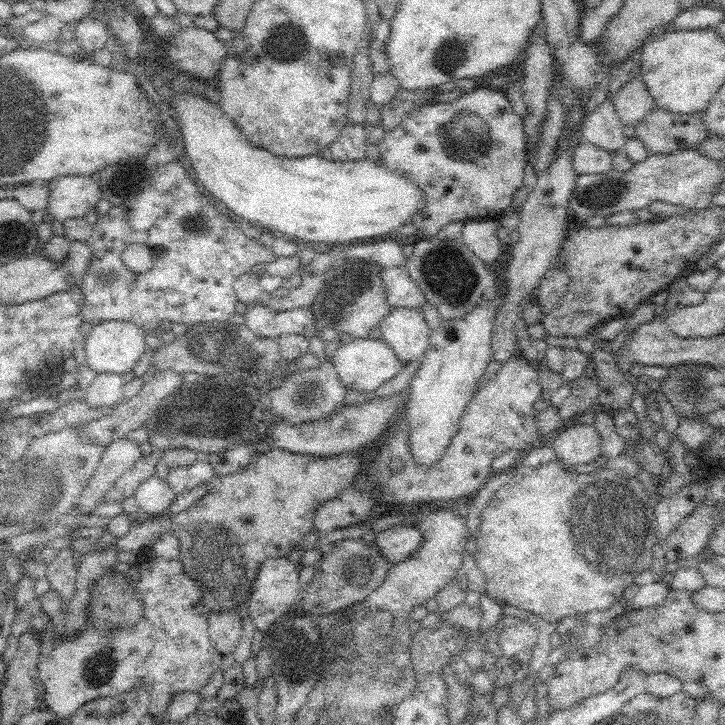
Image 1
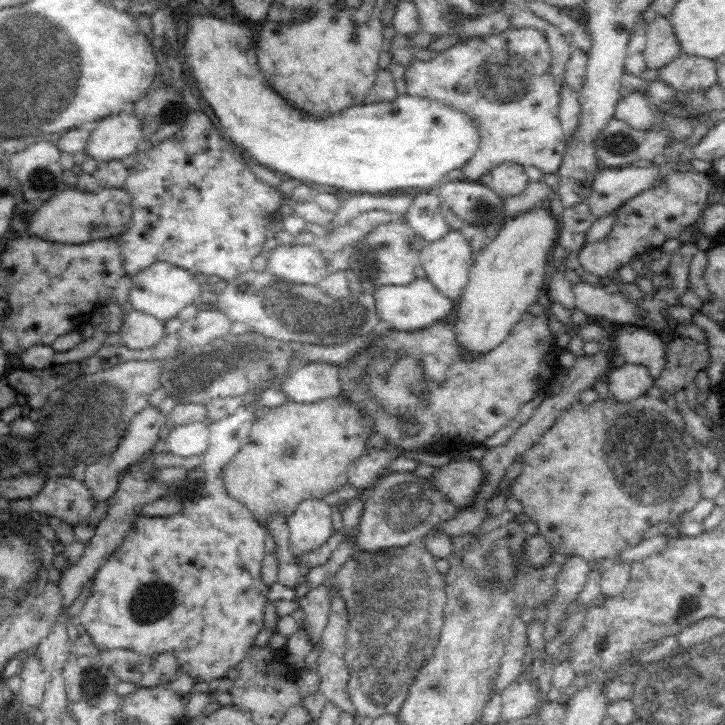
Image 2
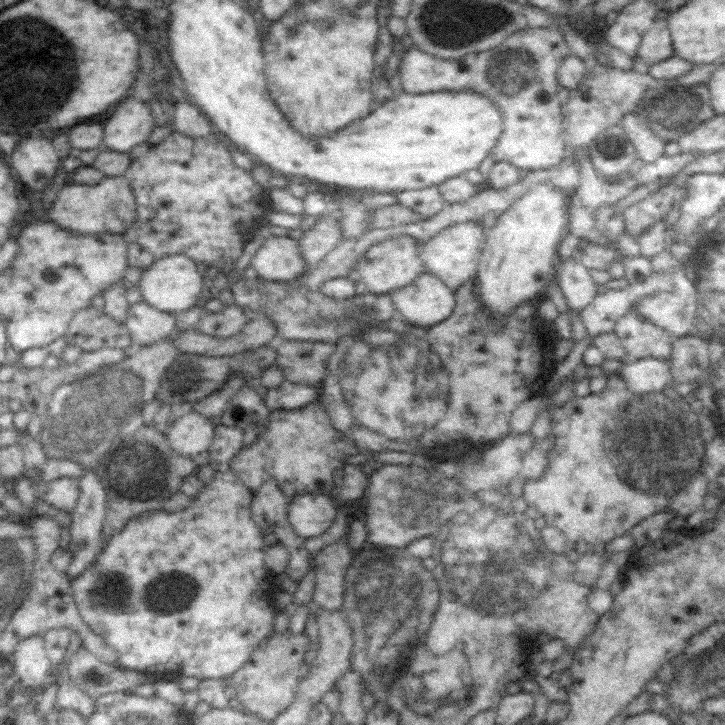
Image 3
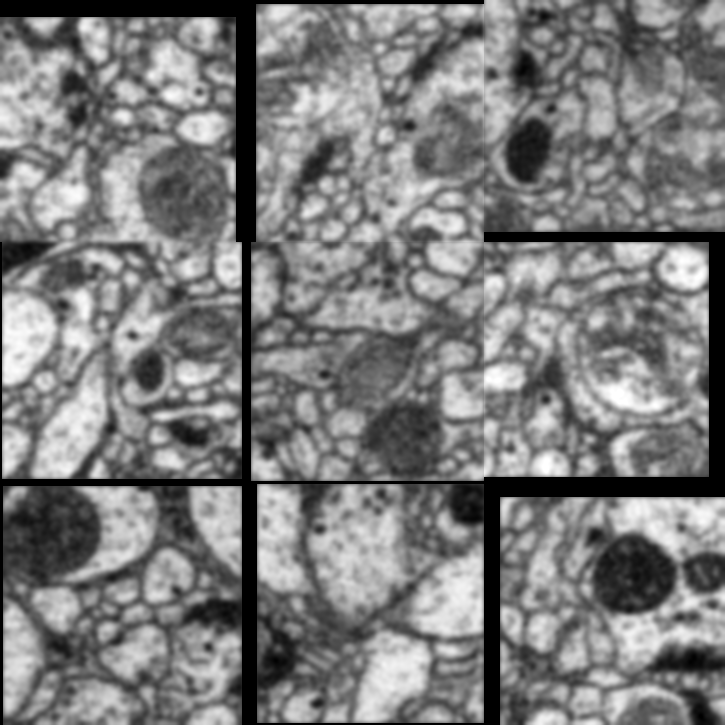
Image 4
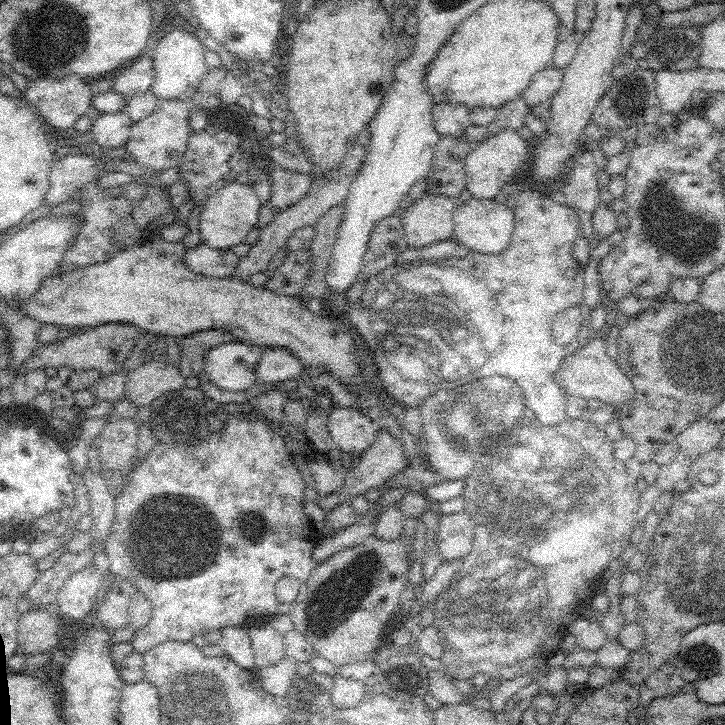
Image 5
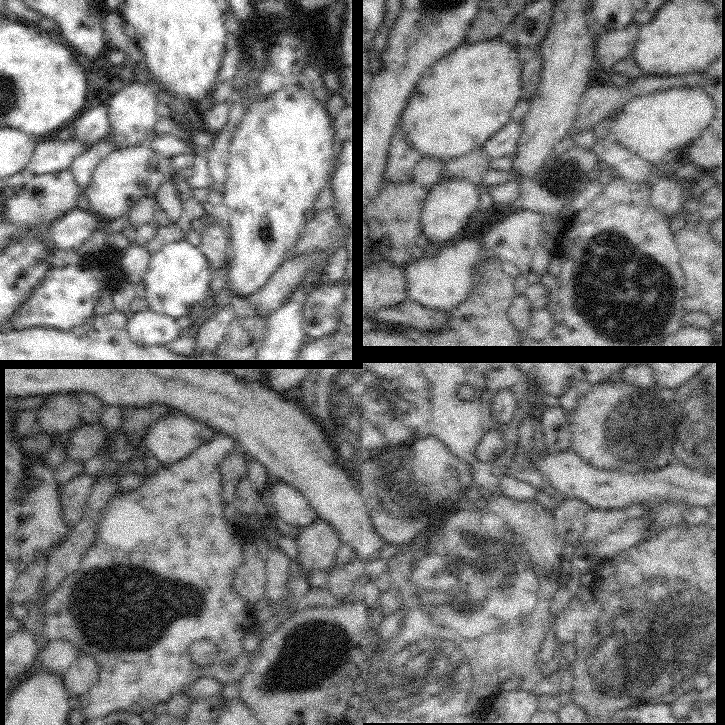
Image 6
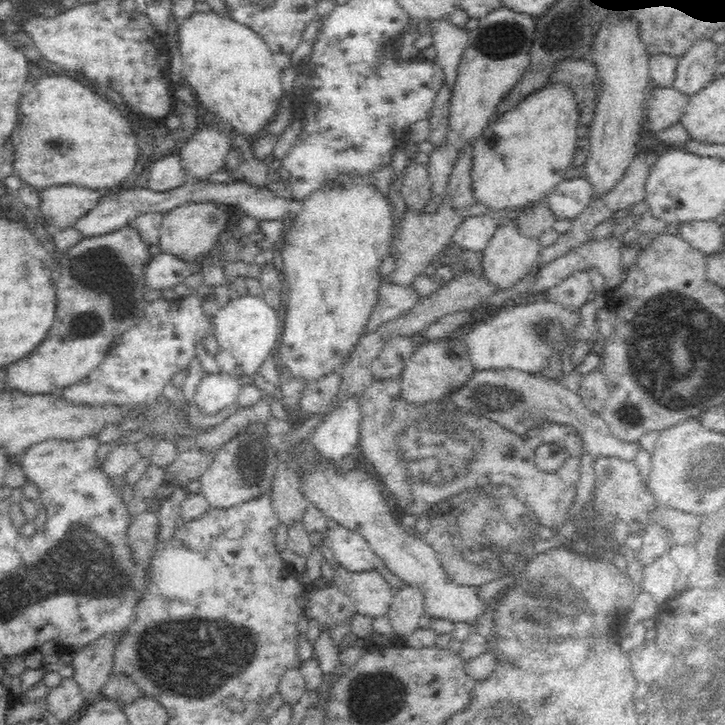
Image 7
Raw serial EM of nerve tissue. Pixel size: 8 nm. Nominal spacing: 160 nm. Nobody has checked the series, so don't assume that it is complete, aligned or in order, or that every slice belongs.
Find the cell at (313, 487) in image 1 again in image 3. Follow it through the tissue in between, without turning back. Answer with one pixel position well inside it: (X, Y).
(300, 449)

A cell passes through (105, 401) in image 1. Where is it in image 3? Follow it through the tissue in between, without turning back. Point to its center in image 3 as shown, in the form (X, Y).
(145, 323)

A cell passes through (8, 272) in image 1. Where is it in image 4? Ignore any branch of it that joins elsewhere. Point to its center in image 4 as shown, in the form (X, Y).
(142, 655)

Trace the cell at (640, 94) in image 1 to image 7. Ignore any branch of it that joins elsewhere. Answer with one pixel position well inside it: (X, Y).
(666, 106)

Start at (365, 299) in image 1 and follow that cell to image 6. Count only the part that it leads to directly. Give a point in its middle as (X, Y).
(383, 286)

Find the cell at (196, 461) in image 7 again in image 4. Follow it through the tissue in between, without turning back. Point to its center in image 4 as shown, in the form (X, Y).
(452, 354)

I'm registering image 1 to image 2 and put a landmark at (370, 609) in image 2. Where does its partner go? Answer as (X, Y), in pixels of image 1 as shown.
(332, 664)

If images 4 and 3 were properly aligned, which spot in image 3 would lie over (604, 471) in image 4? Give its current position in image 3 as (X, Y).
(361, 501)

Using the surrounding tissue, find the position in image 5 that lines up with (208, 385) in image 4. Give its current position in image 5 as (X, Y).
(695, 92)

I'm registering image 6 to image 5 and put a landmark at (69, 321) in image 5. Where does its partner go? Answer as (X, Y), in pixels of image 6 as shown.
(20, 392)

